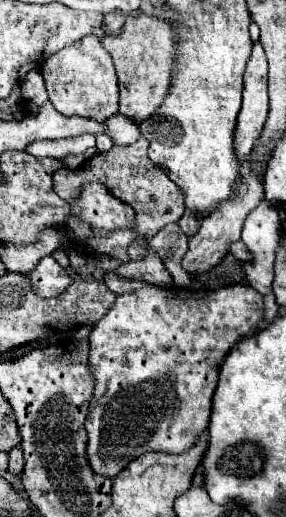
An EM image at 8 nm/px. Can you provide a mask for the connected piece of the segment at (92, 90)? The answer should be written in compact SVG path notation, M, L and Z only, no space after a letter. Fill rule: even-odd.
M86 36L86 40L80 40L78 44L64 48L62 52L56 52L40 72L44 76L50 102L60 114L104 122L118 112L116 70L98 36Z

